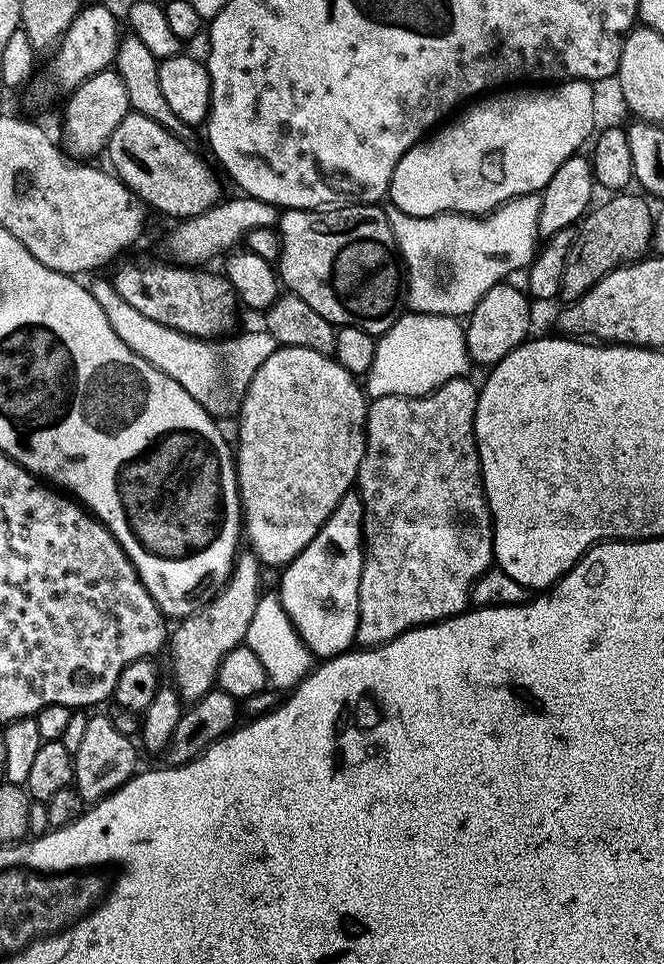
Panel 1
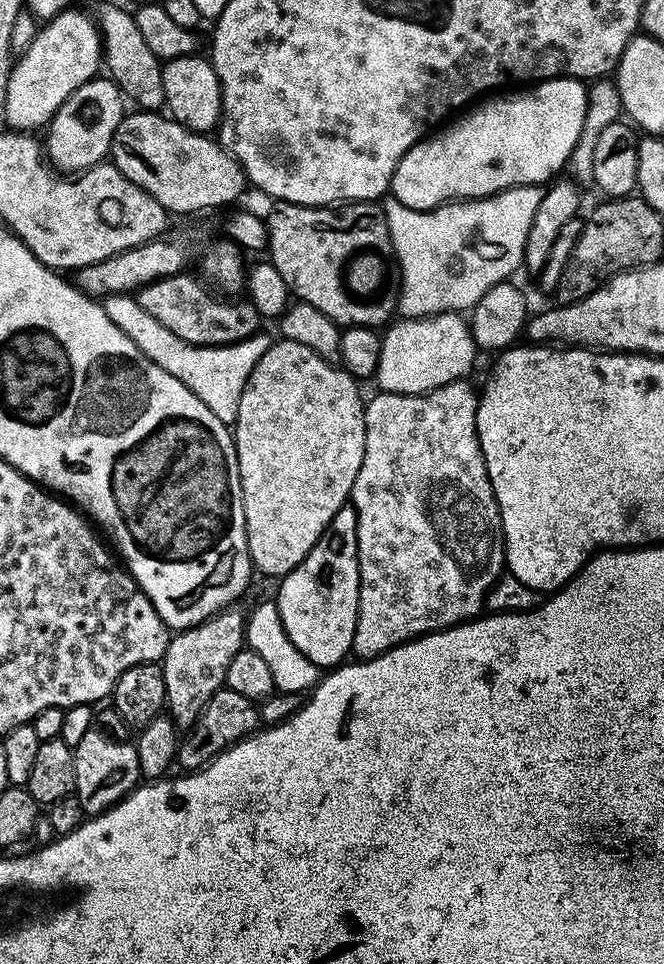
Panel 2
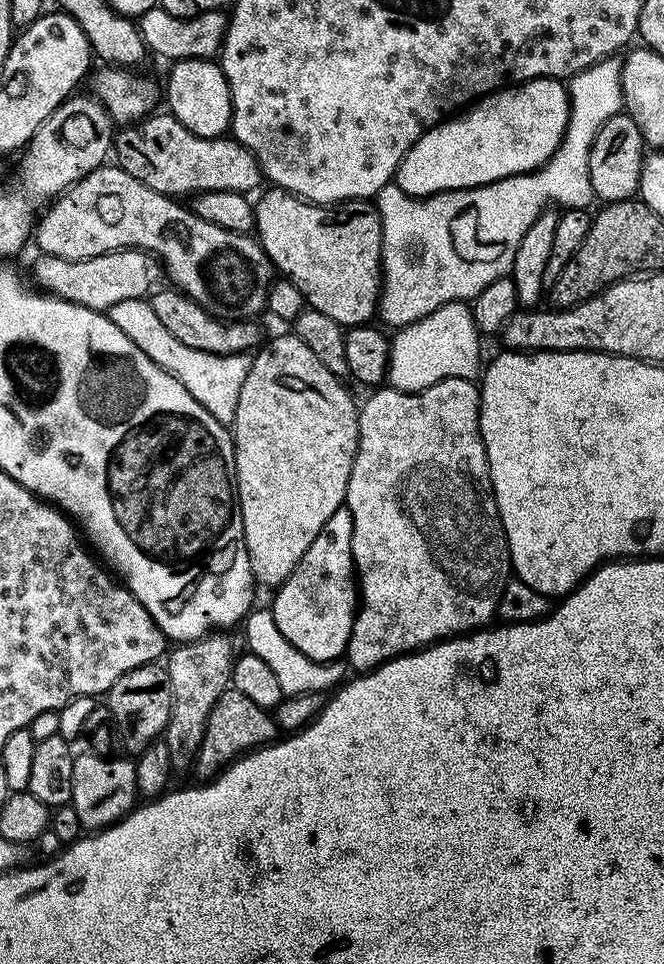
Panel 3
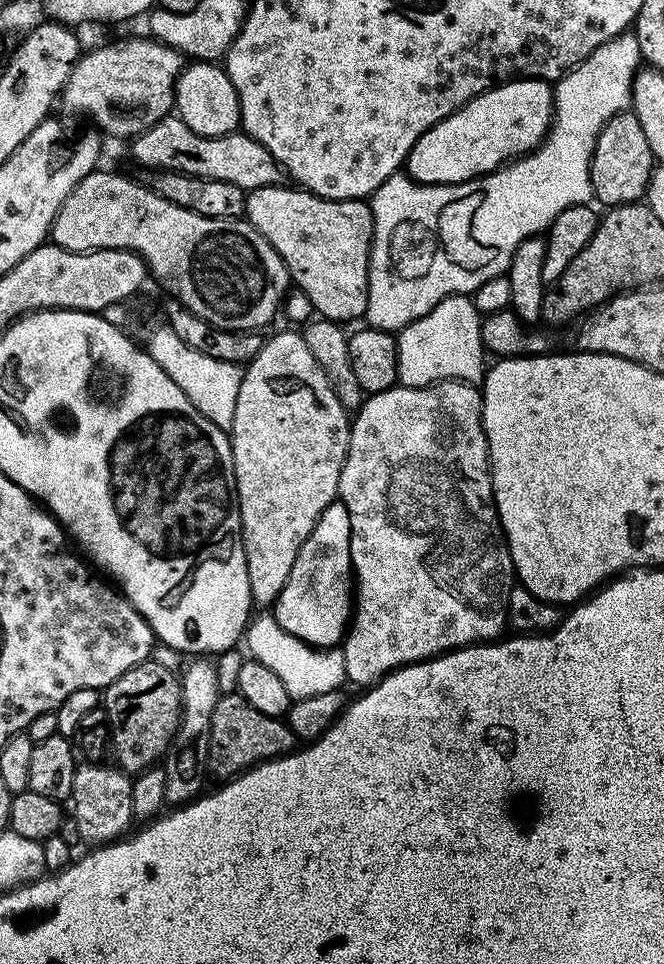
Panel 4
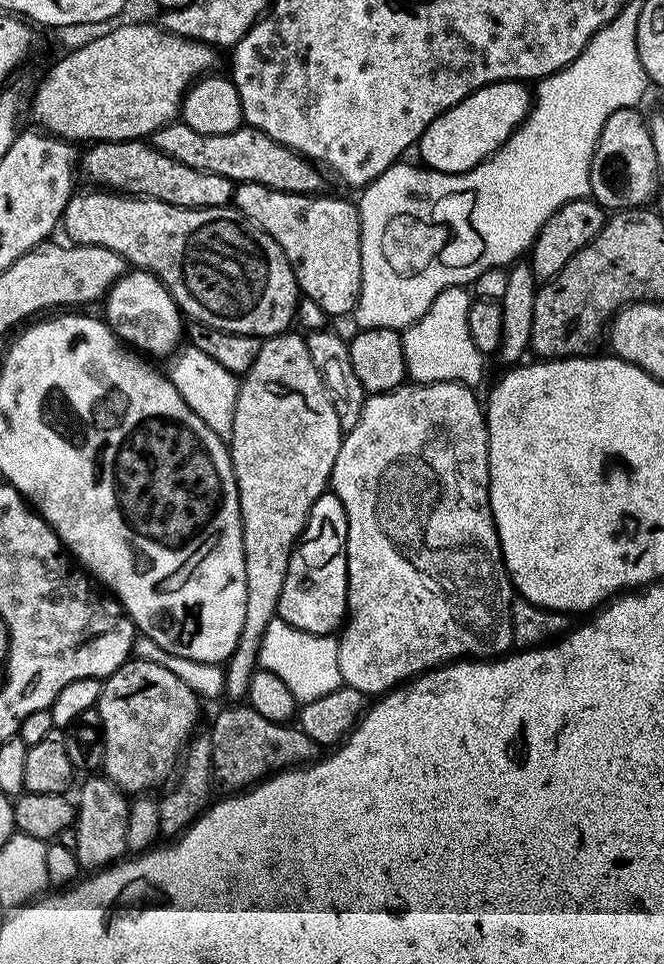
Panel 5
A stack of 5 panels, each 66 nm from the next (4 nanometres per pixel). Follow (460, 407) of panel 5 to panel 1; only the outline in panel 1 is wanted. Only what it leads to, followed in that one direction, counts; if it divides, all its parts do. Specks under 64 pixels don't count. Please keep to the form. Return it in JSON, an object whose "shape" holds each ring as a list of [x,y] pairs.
{"shape":[[[468,378],[451,380],[442,386],[435,388],[433,392],[427,392],[424,396],[378,396],[368,405],[368,421],[364,423],[364,457],[360,463],[360,469],[356,471],[355,487],[360,493],[360,501],[364,503],[364,537],[362,539],[364,552],[364,565],[360,575],[360,585],[358,586],[358,602],[360,603],[360,617],[356,627],[355,643],[360,646],[379,646],[400,636],[403,632],[410,631],[411,628],[419,628],[422,624],[435,624],[437,620],[446,620],[449,616],[458,616],[469,607],[472,595],[472,585],[476,579],[493,567],[494,557],[492,554],[492,512],[488,508],[488,502],[484,498],[484,482],[480,478],[480,455],[476,449],[476,431],[474,430],[474,418],[476,417],[476,397],[478,395],[477,385],[471,384]]]}

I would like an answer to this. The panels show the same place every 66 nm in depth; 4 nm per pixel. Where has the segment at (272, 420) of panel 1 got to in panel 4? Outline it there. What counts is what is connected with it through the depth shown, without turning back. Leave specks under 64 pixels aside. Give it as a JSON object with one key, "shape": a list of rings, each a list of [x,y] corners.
{"shape":[[[299,331],[269,335],[243,373],[230,429],[236,497],[240,499],[240,533],[244,536],[252,603],[257,609],[268,610],[282,594],[286,578],[290,578],[290,569],[294,567],[294,558],[298,558],[298,550],[302,550],[302,542],[310,538],[310,530],[314,530],[322,510],[337,499],[352,429],[349,409],[338,402],[323,366],[310,354]]]}

